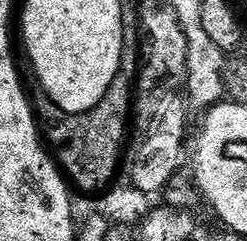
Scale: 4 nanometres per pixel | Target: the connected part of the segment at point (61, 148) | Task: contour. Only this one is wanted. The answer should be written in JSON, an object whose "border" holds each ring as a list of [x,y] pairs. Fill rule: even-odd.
{"border":[[[34,93],[31,104],[43,130],[44,140],[58,166],[67,174],[68,180],[74,186],[77,184],[83,192],[93,193],[89,195],[108,190],[117,177],[117,168],[122,168],[123,165],[123,150],[127,145],[124,111],[113,109],[112,100],[106,99],[86,113],[68,113],[44,93]]]}

